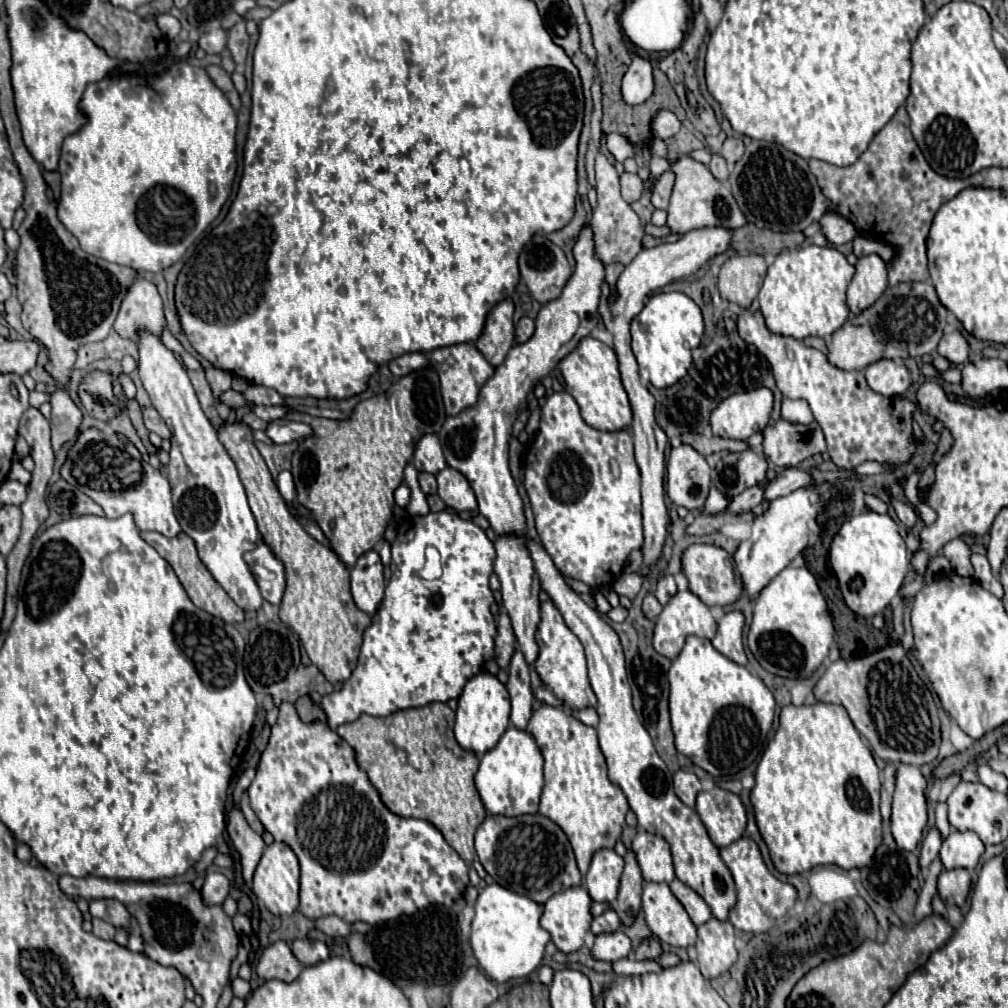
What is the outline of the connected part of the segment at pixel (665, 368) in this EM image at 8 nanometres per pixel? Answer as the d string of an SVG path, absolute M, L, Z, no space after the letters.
M657 293L649 297L643 311L631 321L631 347L639 363L639 375L657 389L675 385L691 367L691 349L701 343L701 309L685 293Z

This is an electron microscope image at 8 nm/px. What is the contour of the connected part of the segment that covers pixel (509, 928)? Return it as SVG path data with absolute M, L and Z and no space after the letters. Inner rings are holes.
M497 883L487 885L477 897L475 917L471 923L471 947L481 969L493 981L505 983L511 979L524 979L539 967L545 955L545 945L551 941L551 935L539 923L541 911L541 903Z

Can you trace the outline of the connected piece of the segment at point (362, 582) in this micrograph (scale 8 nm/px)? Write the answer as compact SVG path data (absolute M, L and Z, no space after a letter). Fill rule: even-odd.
M367 551L357 559L355 567L351 569L351 593L355 605L373 617L381 607L383 591L385 591L383 563L377 551Z

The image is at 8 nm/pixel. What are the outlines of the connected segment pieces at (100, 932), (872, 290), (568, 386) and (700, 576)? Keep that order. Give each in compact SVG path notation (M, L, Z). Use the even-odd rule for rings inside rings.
M93 919L93 933L101 939L113 939L115 937L115 927L105 923L103 919Z
M879 255L859 257L855 263L855 275L849 283L847 305L853 315L873 305L879 295L887 289L887 265Z
M585 337L567 357L559 361L559 371L565 381L565 391L573 395L573 399L577 401L581 417L585 419L587 425L601 431L617 431L627 429L631 425L629 399L619 379L617 357L611 347L593 337Z
M689 545L683 555L681 555L681 565L683 565L683 575L689 581L689 589L707 605L729 605L733 601L737 601L737 597L741 595L741 585L735 579L733 573L733 557L715 545Z

